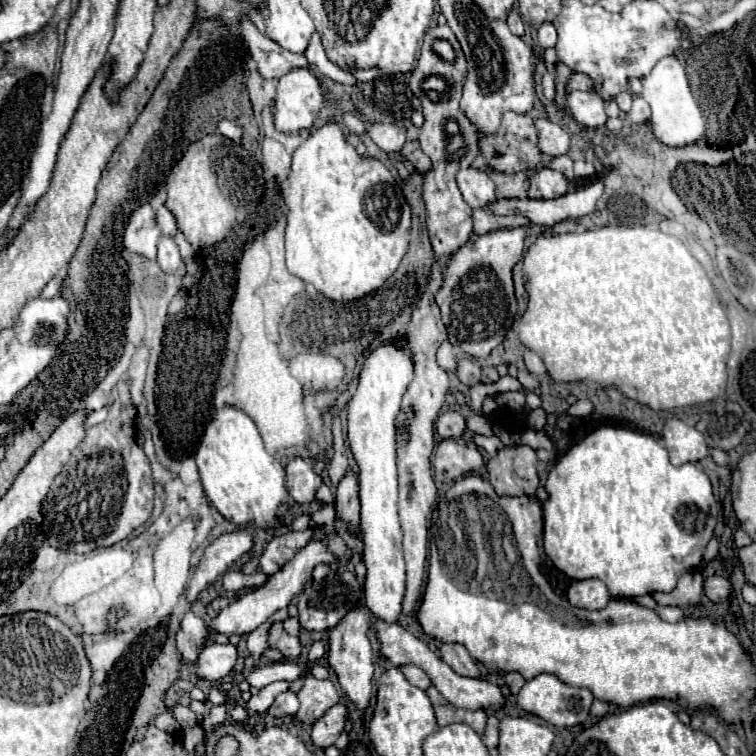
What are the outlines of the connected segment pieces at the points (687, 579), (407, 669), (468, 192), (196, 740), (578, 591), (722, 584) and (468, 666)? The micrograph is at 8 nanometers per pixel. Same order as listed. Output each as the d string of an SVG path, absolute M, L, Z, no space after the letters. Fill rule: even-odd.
M700 572L684 574L684 578L680 578L680 582L676 584L676 588L672 592L668 592L668 594L656 592L656 594L652 594L652 598L660 606L678 606L678 608L696 606L702 596L702 582L704 580L702 580Z
M406 664L406 666L402 666L402 672L404 672L404 676L406 676L414 686L418 686L420 690L426 690L426 688L430 686L430 678L424 674L422 668L418 668L418 666L414 666L414 664Z
M466 168L456 174L458 188L464 196L464 200L470 204L470 208L486 208L488 202L496 198L494 194L494 182L490 176L478 168Z
M197 726L181 729L179 738L189 753L193 753L198 744L203 743L205 737L204 730L197 730Z
M580 580L572 582L568 588L568 602L576 608L602 610L610 602L610 592L600 580Z
M710 576L704 582L704 594L712 600L712 602L726 602L730 598L730 584L724 576Z
M442 644L440 648L440 654L442 654L442 660L460 676L472 676L472 678L478 678L480 676L480 670L476 668L474 660L470 658L468 650L460 644Z

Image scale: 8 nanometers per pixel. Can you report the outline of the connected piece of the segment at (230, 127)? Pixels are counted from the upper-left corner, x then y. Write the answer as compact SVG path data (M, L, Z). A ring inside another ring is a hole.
M222 120L222 122L218 124L218 132L220 132L222 136L234 140L234 142L240 140L240 128L238 128L234 122L230 122L230 120Z

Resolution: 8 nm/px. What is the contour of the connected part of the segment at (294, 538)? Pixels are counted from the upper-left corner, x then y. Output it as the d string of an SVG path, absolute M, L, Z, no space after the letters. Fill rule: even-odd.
M314 528L274 536L260 556L260 570L268 576L278 572L288 560L292 560L296 556L298 550L302 550L310 540L314 540L314 536L316 536Z

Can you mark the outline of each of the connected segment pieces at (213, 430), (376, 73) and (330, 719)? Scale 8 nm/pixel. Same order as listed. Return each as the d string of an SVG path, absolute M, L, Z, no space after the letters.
M222 406L214 412L212 420L206 424L204 434L198 442L196 466L198 466L200 478L202 478L206 496L210 498L214 508L226 520L230 520L242 528L252 528L252 530L260 530L260 528L266 530L266 528L274 528L278 524L276 510L282 502L282 492L286 492L286 484L284 484L286 472L284 472L284 466L266 452L256 422L244 410L240 410L236 406Z
M372 67L367 70L346 70L347 72L356 76L356 79L361 82L370 82L380 77L381 72L377 67Z
M338 702L332 708L326 710L326 714L322 718L316 720L316 724L312 726L312 742L316 748L328 748L332 746L338 736L344 730L344 724L348 720L348 706Z

